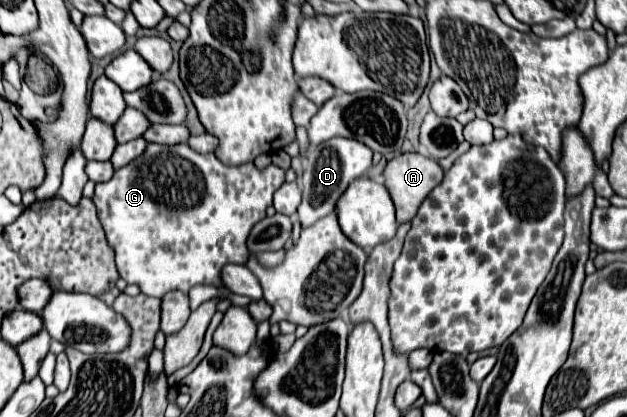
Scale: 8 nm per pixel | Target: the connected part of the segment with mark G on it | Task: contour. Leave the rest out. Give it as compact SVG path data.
M187 143L175 147L149 145L139 159L117 169L109 181L97 183L93 201L107 241L115 247L115 261L121 279L137 283L143 295L161 299L169 291L181 291L187 295L195 285L223 287L221 269L227 263L247 265L251 257L247 247L251 229L265 219L267 207L273 203L273 191L283 183L285 169L273 163L265 169L257 169L255 163L229 167L213 153L201 155Z

